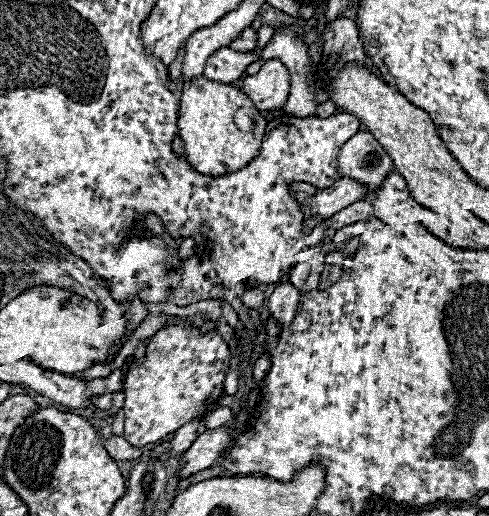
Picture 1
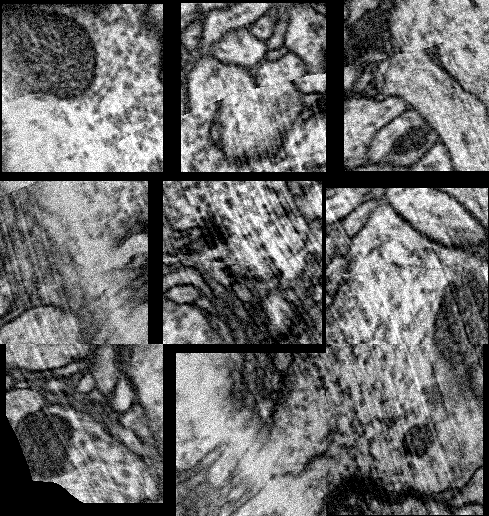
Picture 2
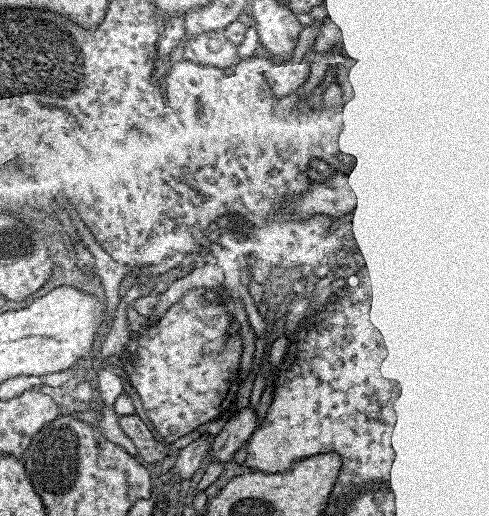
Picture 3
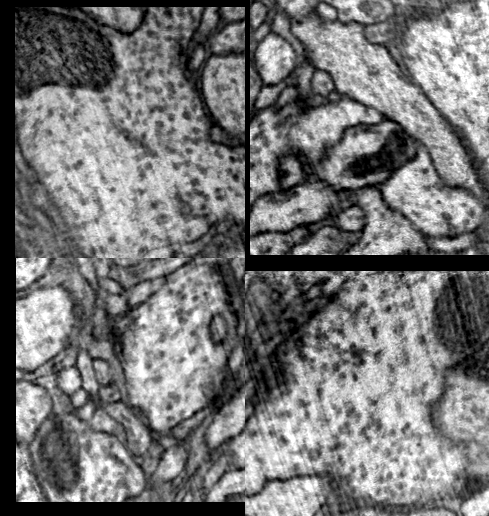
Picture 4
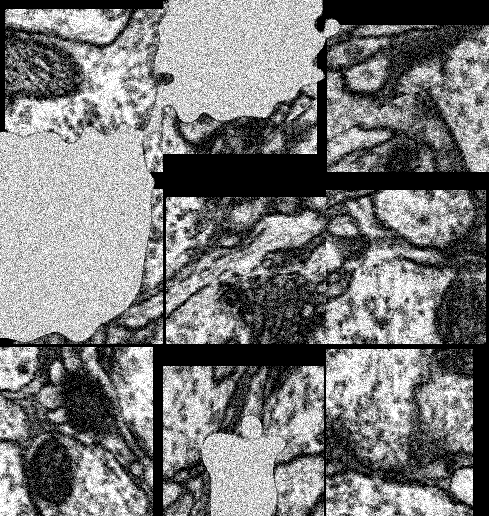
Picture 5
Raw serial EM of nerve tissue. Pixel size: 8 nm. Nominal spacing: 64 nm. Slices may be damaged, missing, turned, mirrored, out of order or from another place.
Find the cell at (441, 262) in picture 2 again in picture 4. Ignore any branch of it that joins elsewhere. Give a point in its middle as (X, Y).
(388, 233)

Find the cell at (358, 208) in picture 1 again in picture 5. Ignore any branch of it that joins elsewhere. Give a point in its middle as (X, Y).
(341, 226)

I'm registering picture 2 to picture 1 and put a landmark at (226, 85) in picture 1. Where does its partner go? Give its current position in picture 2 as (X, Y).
(238, 75)

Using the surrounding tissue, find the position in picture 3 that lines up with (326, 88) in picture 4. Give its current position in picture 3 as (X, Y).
(334, 104)

